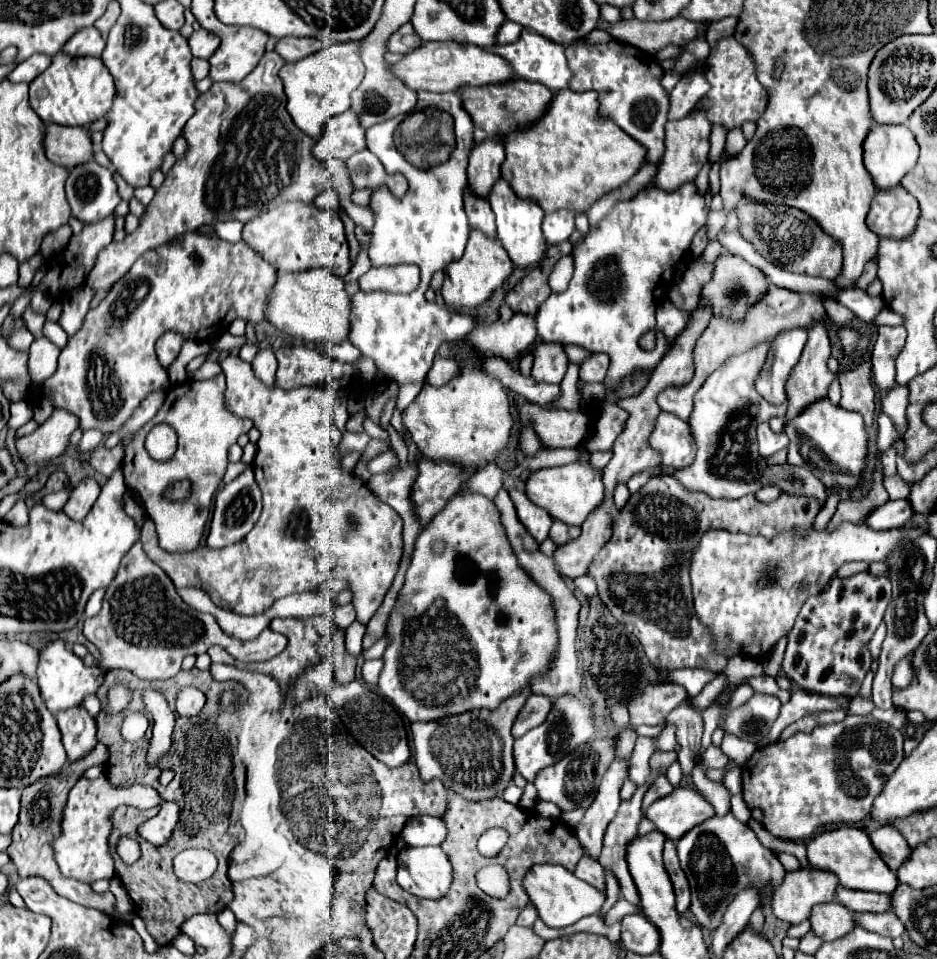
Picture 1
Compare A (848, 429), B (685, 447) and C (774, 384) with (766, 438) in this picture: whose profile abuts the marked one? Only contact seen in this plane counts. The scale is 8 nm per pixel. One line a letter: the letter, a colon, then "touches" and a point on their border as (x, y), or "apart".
A: touches (787, 438)
B: apart
C: apart

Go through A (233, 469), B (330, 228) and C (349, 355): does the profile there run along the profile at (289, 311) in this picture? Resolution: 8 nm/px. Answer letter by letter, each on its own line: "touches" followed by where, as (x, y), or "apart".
A: apart
B: touches (311, 269)
C: touches (335, 344)

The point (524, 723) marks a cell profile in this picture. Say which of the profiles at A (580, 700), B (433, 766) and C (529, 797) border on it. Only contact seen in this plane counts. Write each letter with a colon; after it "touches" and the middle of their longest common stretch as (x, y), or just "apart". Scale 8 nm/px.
A: touches (538, 724)
B: touches (517, 715)
C: apart

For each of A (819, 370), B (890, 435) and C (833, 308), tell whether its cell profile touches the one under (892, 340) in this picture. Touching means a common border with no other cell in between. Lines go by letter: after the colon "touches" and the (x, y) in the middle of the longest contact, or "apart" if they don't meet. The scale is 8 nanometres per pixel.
A: apart
B: apart
C: apart

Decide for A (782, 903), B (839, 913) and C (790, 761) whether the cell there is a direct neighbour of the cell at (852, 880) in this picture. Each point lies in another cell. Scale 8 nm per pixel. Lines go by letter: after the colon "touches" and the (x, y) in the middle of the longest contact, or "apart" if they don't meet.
A: touches (828, 871)
B: apart
C: touches (832, 826)

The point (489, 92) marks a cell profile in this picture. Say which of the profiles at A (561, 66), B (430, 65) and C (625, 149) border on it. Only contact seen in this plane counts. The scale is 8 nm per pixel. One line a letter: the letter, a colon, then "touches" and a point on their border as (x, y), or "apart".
A: touches (537, 82)
B: touches (488, 84)
C: touches (544, 111)

